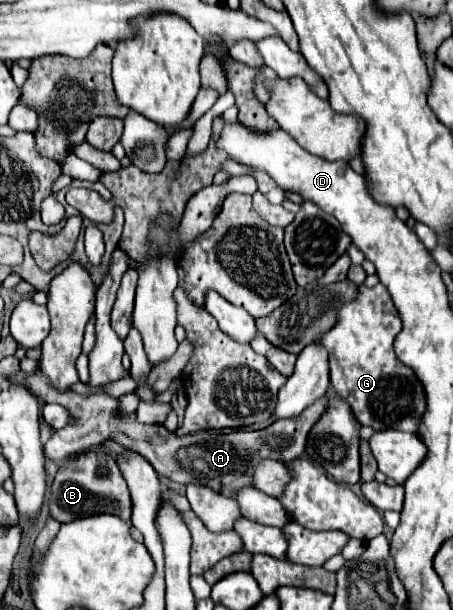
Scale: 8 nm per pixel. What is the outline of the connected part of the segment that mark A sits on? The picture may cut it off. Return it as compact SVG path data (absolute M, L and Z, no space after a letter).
M40 371L28 379L28 385L46 403L64 405L70 411L70 415L78 419L76 425L64 427L48 439L48 443L44 445L46 459L62 461L74 453L82 453L90 447L102 445L108 439L114 439L122 447L142 453L152 463L152 467L156 469L160 477L166 477L182 485L198 483L198 485L214 489L216 493L224 497L236 497L240 489L252 487L254 465L258 465L262 459L276 459L286 463L298 459L304 453L308 431L312 429L314 421L318 421L320 413L326 411L326 397L320 397L310 407L306 407L306 411L302 411L302 415L298 415L296 419L278 419L270 427L260 431L234 431L228 435L198 431L194 435L190 433L176 435L176 433L170 433L164 425L138 423L136 413L120 415L120 409L118 409L120 401L110 395L80 395L74 391L58 393L56 389L52 389L52 385L46 381L46 377Z

